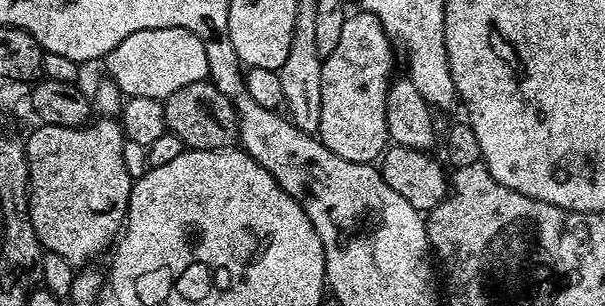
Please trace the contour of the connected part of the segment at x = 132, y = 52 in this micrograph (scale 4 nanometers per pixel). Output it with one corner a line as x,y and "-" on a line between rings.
180,27
136,31
106,54
104,64
105,76
114,81
126,97
165,99
172,91
180,91
180,87
188,87
188,83
204,81
210,76
205,43
192,31

